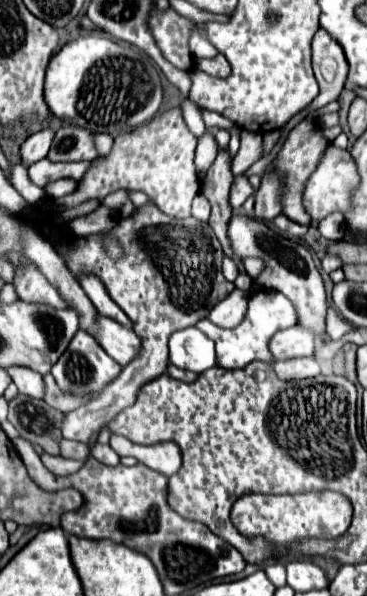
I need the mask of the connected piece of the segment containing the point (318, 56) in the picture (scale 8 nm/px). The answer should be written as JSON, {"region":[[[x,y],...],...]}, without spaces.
{"region":[[[322,28],[312,40],[312,68],[320,84],[320,94],[312,102],[312,108],[320,110],[332,100],[338,100],[348,74],[348,62],[342,54],[342,48]]]}

